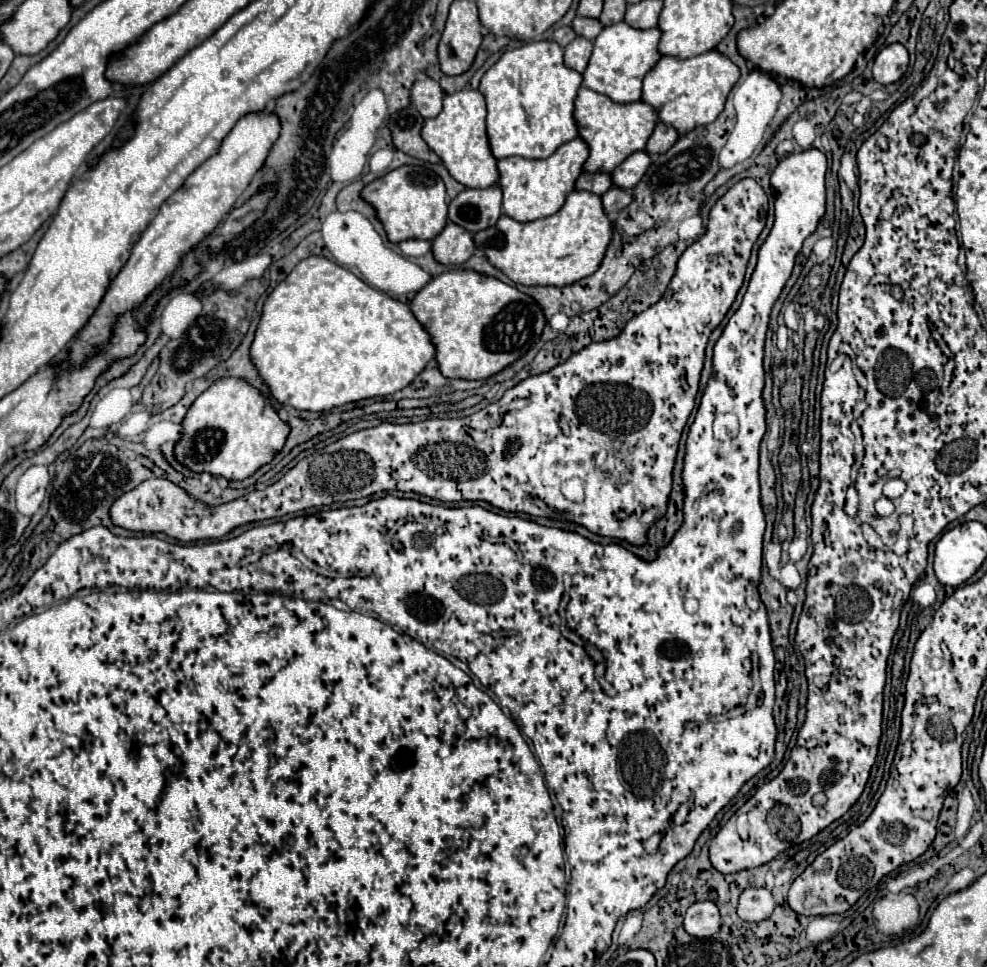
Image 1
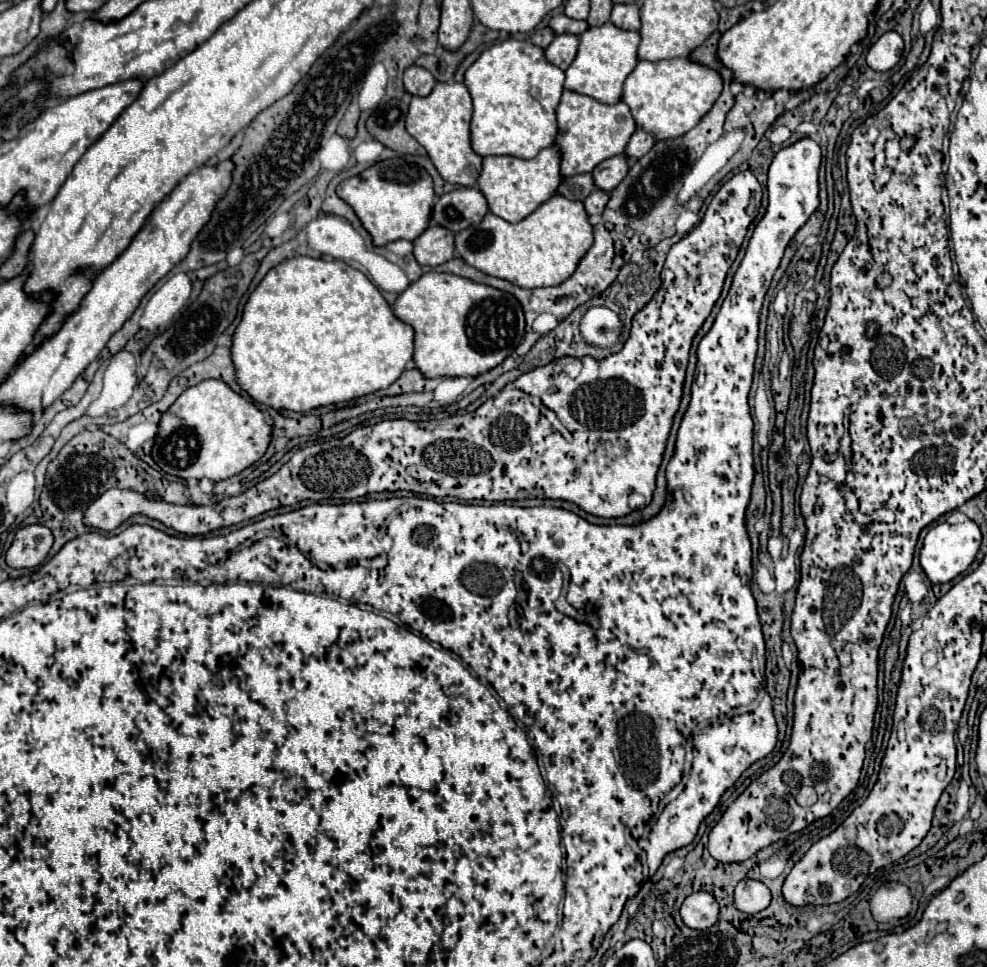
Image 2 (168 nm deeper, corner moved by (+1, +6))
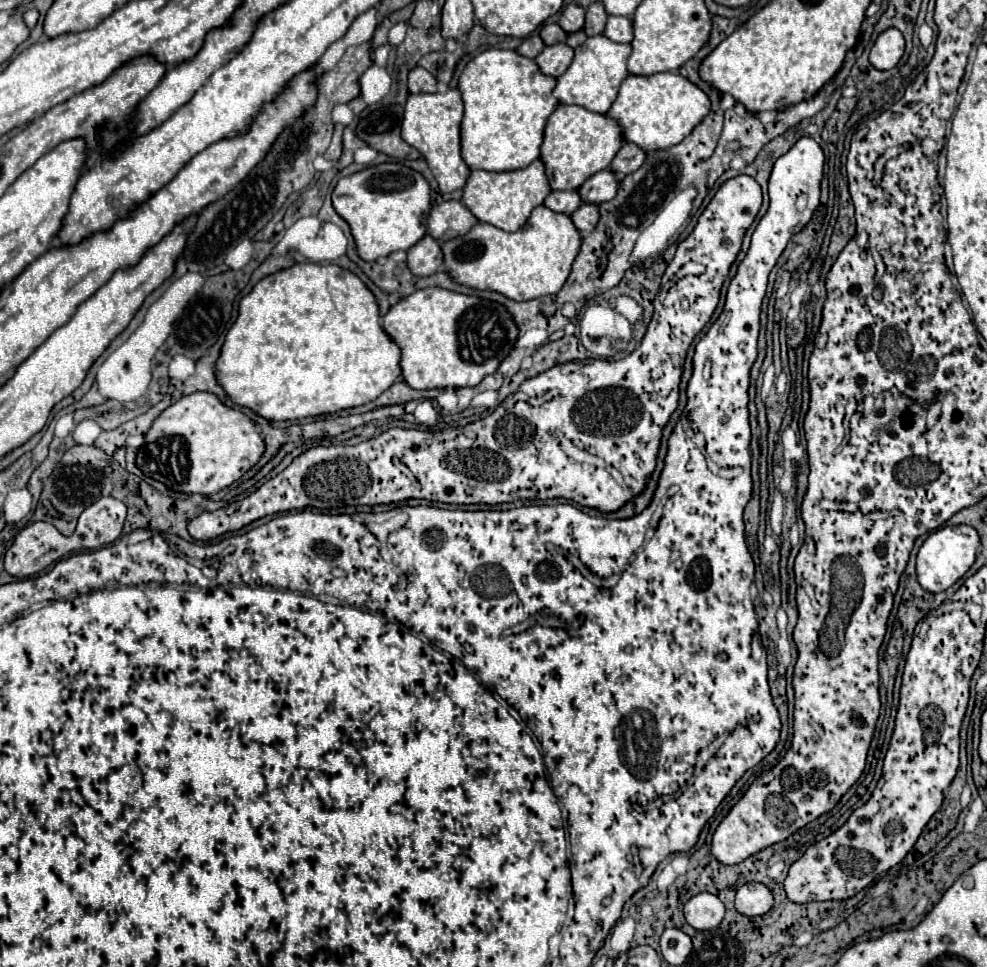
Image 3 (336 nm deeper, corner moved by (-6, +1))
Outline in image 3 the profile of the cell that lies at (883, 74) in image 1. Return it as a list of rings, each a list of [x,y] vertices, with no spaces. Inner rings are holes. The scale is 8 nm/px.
[[[888,27],[878,35],[870,51],[870,63],[876,69],[892,69],[904,55],[904,37],[896,27]]]

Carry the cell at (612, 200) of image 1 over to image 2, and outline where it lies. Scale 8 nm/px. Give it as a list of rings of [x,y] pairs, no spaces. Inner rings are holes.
[[[593,190],[587,198],[585,198],[585,210],[587,210],[587,214],[589,216],[601,216],[603,214],[603,210],[605,210],[605,206],[607,206],[607,202],[609,202],[609,194],[605,192],[605,190]]]

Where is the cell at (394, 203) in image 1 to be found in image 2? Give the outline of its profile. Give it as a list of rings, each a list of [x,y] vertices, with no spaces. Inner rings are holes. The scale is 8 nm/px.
[[[403,158],[381,160],[361,172],[359,176],[347,178],[337,186],[337,194],[355,210],[363,226],[371,232],[375,246],[385,246],[393,240],[419,238],[429,226],[435,190],[433,180],[419,164],[409,164]]]

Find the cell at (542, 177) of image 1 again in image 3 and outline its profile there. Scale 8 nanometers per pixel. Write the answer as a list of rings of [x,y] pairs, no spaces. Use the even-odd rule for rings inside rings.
[[[536,159],[526,169],[518,169],[518,171],[504,171],[504,173],[472,171],[464,185],[462,203],[480,223],[494,225],[502,231],[516,231],[526,223],[532,209],[544,203],[548,193],[550,193],[550,185],[544,173],[544,165],[540,159]]]

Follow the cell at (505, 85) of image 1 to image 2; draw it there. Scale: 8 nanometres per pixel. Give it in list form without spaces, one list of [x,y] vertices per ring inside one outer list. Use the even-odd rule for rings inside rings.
[[[509,38],[485,50],[465,72],[465,86],[469,88],[473,98],[473,120],[471,120],[473,150],[479,156],[509,154],[517,158],[535,158],[543,148],[553,146],[559,134],[557,106],[565,90],[563,82],[565,82],[565,72],[559,66],[551,64],[545,58],[545,50],[537,48],[529,40]]]

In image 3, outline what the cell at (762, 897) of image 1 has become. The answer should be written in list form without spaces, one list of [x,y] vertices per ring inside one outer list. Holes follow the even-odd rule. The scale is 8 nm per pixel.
[[[746,883],[736,891],[736,911],[748,917],[754,915],[764,915],[772,909],[772,893],[766,885],[762,883]]]

